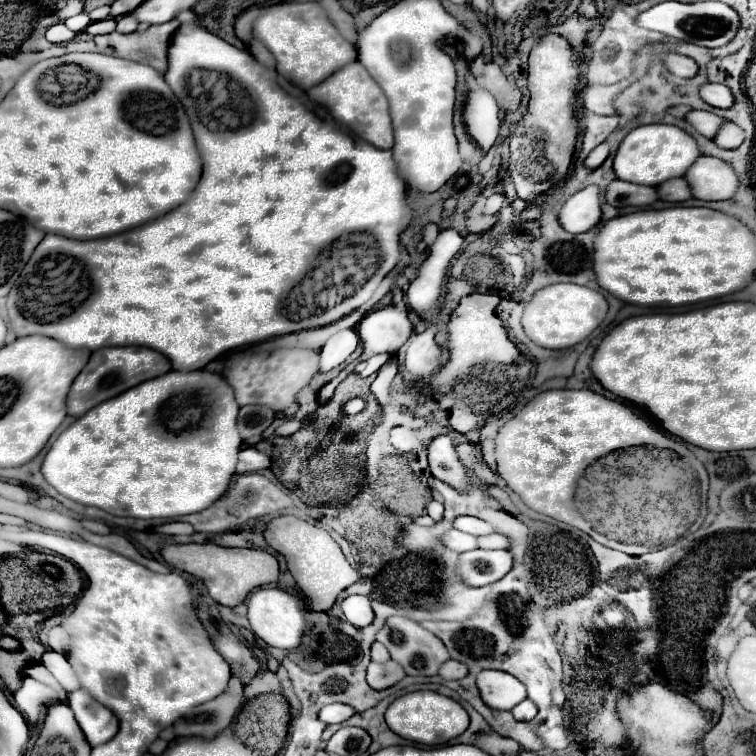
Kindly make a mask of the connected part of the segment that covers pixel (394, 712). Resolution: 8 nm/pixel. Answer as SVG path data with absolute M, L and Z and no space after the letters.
M436 691L406 693L406 695L398 697L396 701L392 701L388 711L386 711L386 723L394 733L398 733L400 737L404 737L408 741L422 743L422 745L448 743L450 739L462 735L468 729L468 721L470 721L468 713L458 701L444 697Z

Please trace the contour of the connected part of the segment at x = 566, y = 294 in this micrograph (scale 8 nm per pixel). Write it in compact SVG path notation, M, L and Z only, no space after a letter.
M556 283L544 289L538 289L532 295L522 315L522 327L524 327L524 333L540 347L568 349L580 343L582 339L586 339L604 321L606 311L608 311L608 303L602 297L602 293L582 285Z

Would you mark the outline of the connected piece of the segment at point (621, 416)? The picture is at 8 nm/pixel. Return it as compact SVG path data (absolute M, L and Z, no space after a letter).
M552 389L538 393L498 431L496 471L530 509L568 523L606 545L606 535L598 535L598 531L574 511L574 487L582 477L582 471L586 471L594 459L600 459L618 447L634 447L634 443L658 443L658 447L666 447L666 435L652 429L624 403L592 391Z

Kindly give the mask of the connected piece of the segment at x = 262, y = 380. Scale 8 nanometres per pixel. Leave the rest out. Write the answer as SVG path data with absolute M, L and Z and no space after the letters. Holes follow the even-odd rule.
M286 347L264 353L236 353L232 355L222 371L222 377L232 385L236 393L236 401L240 407L244 405L264 405L274 413L282 413L296 405L298 393L312 381L314 375L320 373L320 351L302 349L302 347ZM282 397L296 397L294 403L278 403Z

